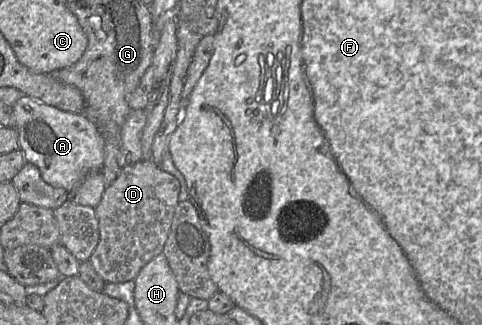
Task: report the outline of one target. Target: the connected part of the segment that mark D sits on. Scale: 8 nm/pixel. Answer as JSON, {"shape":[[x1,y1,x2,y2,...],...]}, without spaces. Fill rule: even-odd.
{"shape":[[141,160,122,167,117,178,106,187,101,201,94,208,98,219,99,241,88,261,106,283,134,280,139,271,164,248,180,191,179,181,152,160]]}

